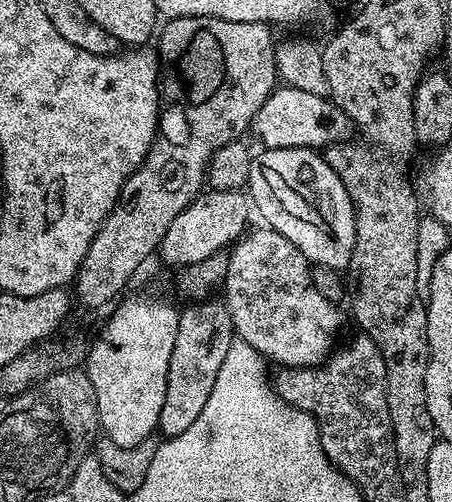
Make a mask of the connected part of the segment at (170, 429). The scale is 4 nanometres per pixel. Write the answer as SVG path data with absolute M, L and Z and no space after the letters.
M193 300L188 303L186 310L179 313L179 332L175 332L175 349L171 352L171 364L167 367L167 396L163 399L163 412L159 412L157 430L165 433L166 439L179 436L199 420L199 412L207 405L211 397L211 388L215 388L215 379L219 377L219 367L227 356L227 348L235 340L233 321L229 309L221 300Z

